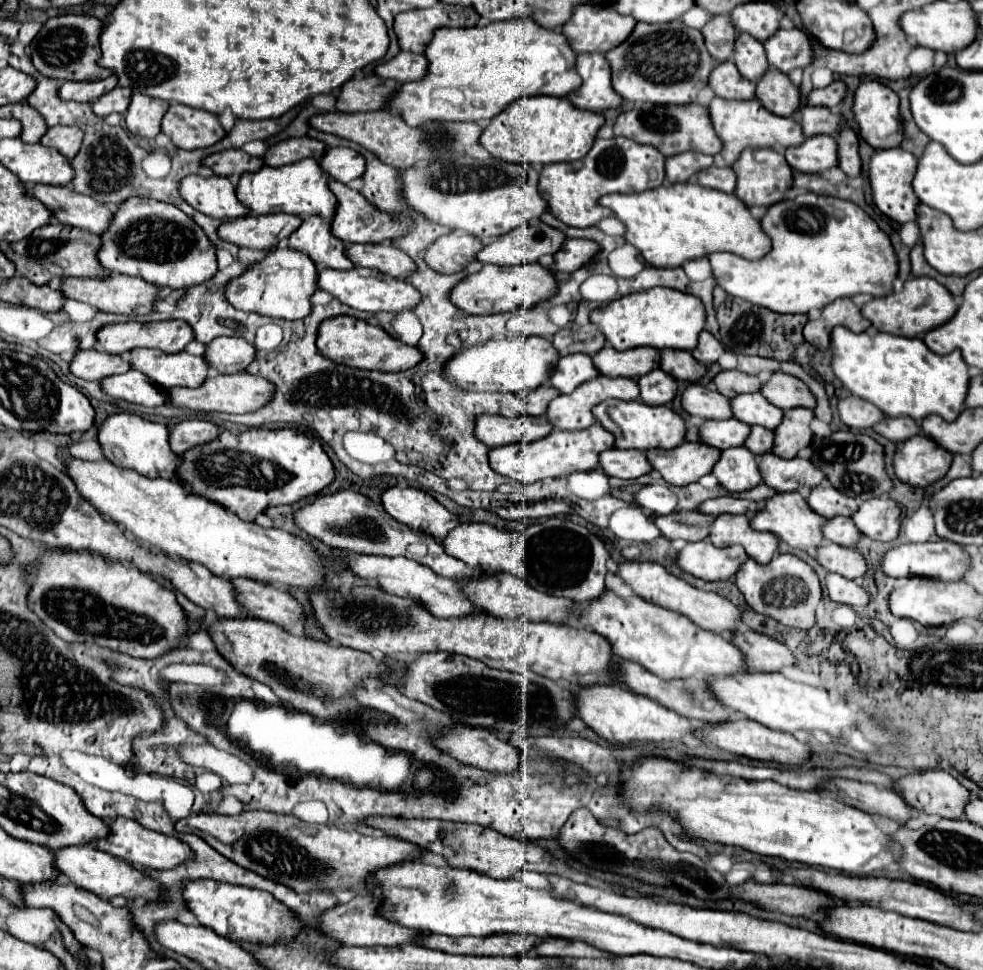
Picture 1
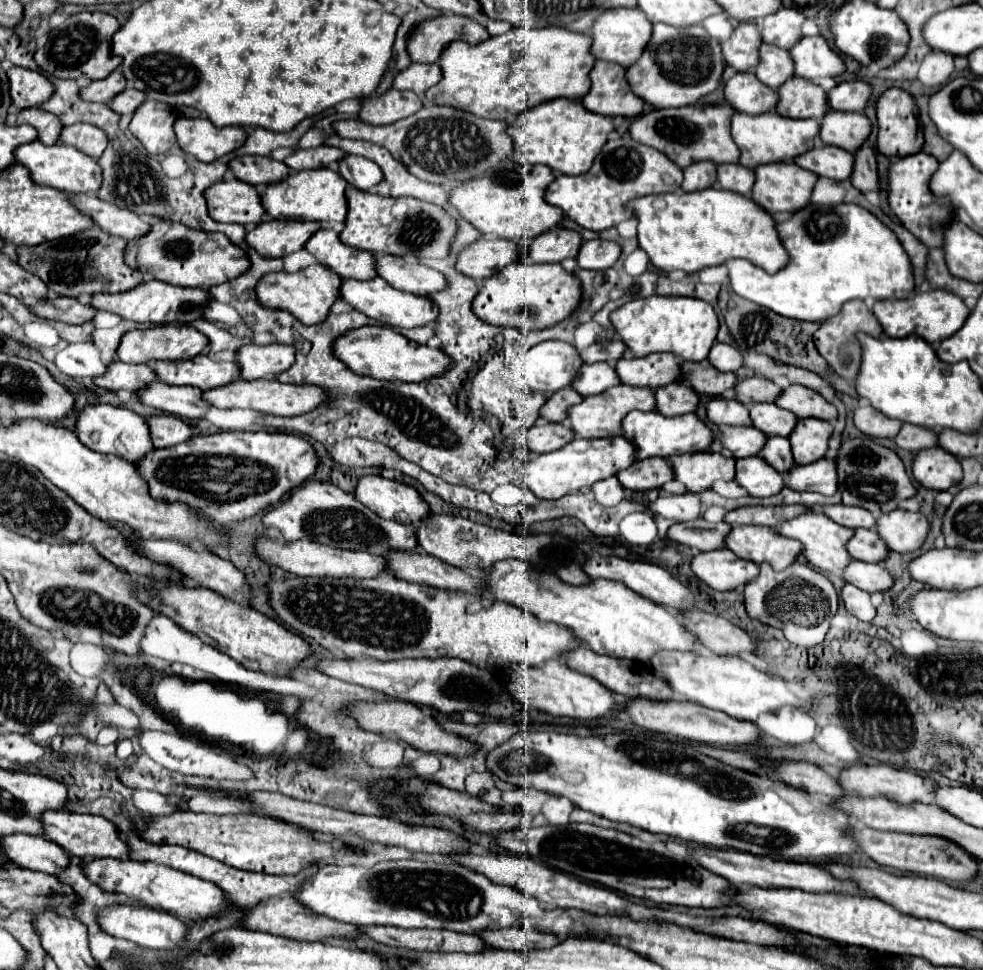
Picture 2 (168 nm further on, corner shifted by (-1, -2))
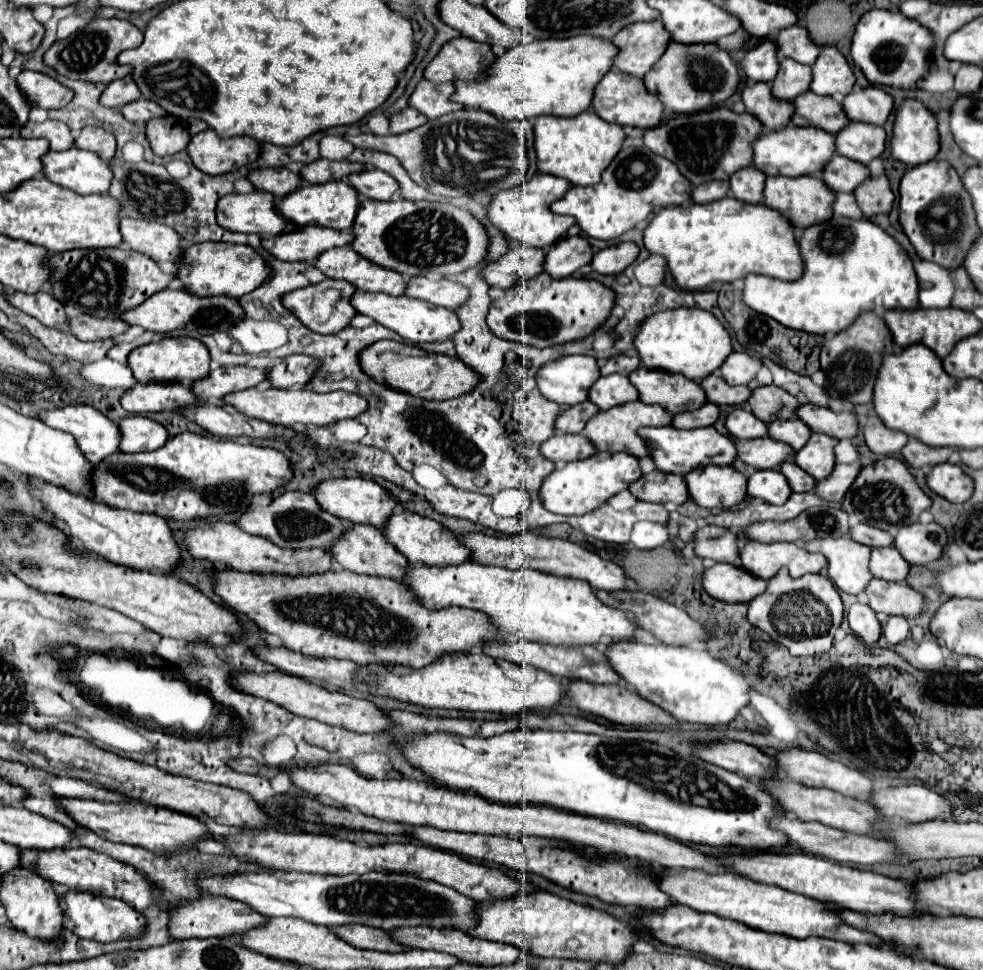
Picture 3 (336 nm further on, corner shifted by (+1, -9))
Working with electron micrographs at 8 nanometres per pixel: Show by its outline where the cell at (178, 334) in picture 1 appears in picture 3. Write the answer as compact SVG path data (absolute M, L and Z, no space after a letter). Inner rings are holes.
M166 336L160 342L150 342L150 344L134 348L128 354L128 366L134 372L134 378L142 380L144 384L150 382L150 380L182 380L182 382L190 384L192 380L208 376L208 372L210 372L210 352L196 338L190 338L190 336L170 338L170 336Z

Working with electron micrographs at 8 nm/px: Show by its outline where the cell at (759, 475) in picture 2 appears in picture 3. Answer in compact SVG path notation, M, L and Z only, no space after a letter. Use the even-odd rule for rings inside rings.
M756 470L748 478L748 496L766 500L768 504L784 504L792 490L778 470Z

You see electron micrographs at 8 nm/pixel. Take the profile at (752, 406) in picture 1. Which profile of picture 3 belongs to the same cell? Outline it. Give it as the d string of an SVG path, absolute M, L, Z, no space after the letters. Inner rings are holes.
M774 420L768 424L768 436L780 442L790 444L794 450L802 448L810 438L810 428L802 420Z

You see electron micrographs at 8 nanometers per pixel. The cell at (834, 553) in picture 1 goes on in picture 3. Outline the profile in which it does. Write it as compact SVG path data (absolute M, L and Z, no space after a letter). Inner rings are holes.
M872 578L864 594L868 598L868 606L874 612L914 618L922 610L922 594L912 590L908 584Z

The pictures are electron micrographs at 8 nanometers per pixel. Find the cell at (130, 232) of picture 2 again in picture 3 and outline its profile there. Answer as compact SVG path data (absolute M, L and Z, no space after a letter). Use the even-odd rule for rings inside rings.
M120 218L120 234L126 248L150 256L154 262L176 262L182 254L180 236L166 224L152 220Z

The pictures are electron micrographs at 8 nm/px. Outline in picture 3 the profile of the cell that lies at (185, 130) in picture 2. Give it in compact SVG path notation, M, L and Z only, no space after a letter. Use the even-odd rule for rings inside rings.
M206 128L190 138L186 154L192 164L206 174L232 172L238 166L246 166L258 156L258 142L248 136L234 136L230 140L220 138L212 128Z

